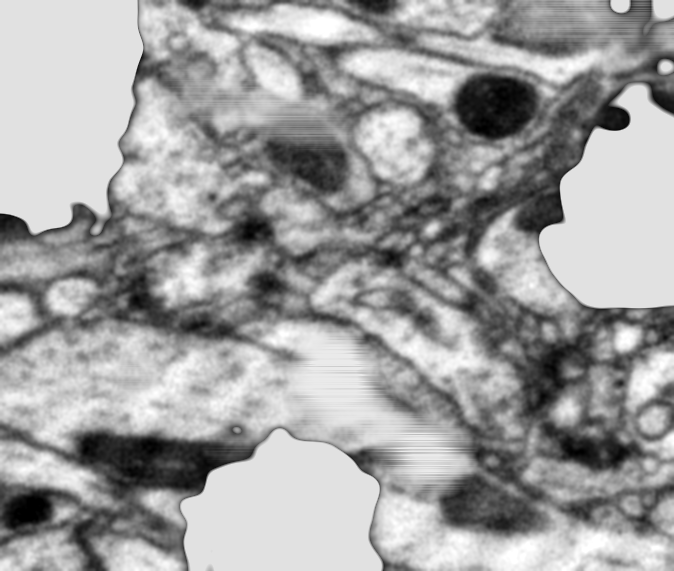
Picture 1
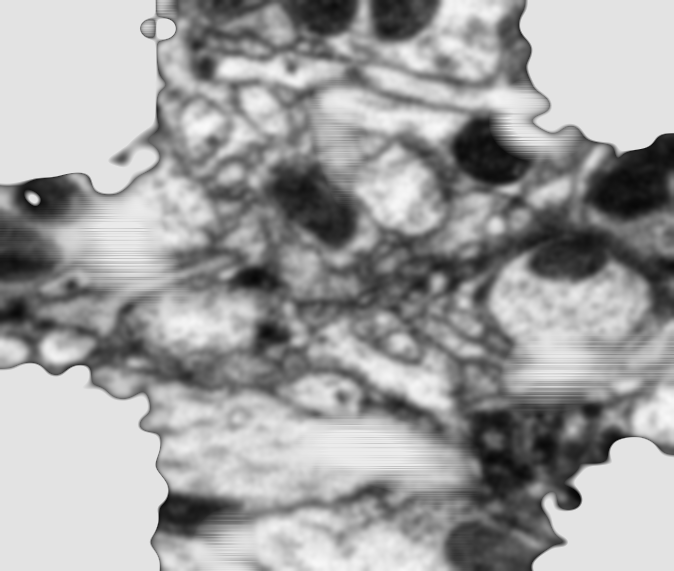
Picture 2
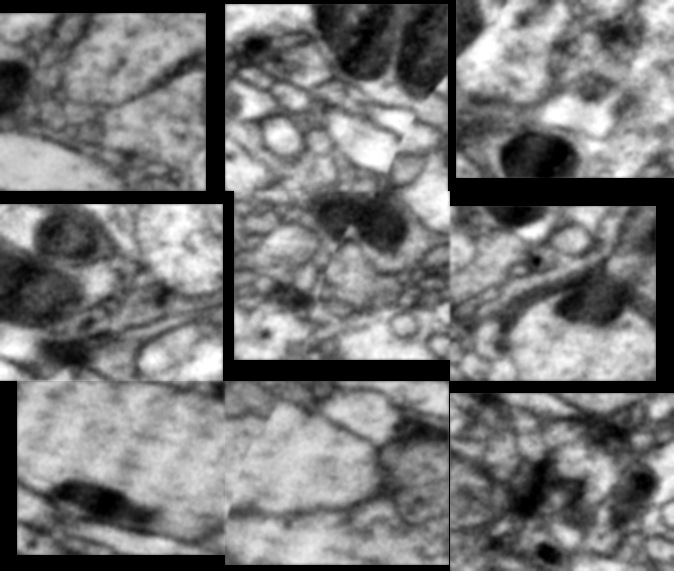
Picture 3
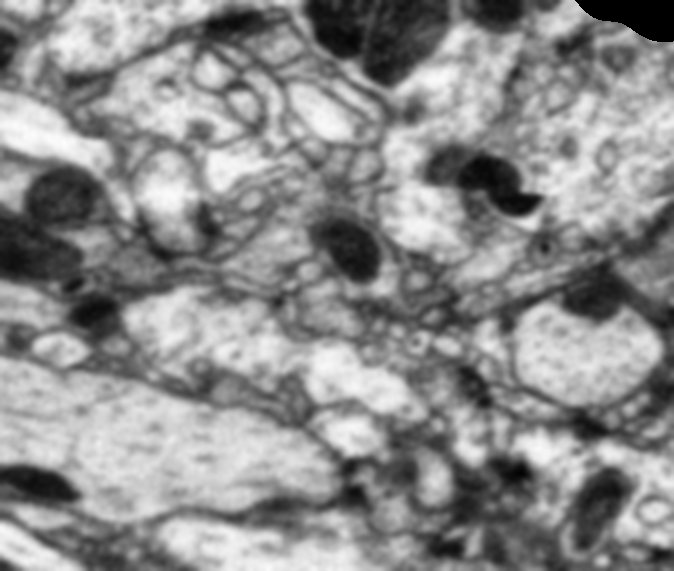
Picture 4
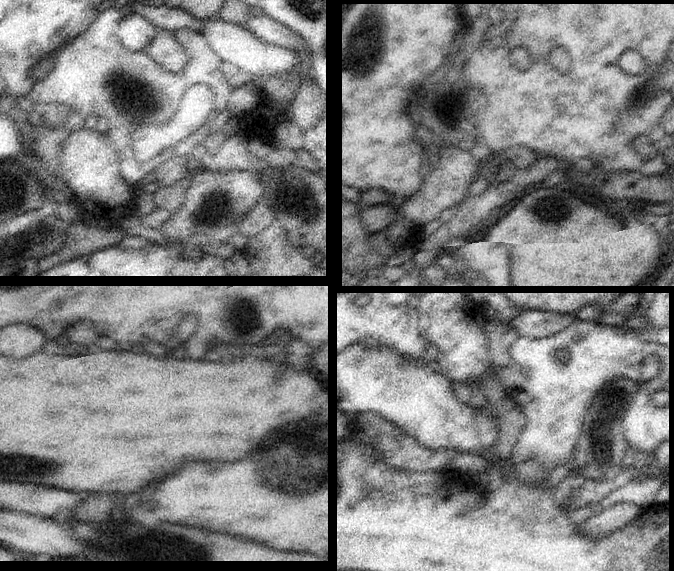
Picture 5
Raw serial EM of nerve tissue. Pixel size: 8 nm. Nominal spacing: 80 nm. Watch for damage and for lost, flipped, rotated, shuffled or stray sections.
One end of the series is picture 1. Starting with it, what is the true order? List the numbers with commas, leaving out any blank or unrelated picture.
1, 2, 3, 4, 5

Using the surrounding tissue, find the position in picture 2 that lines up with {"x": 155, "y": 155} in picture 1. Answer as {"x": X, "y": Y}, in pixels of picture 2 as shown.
{"x": 154, "y": 203}

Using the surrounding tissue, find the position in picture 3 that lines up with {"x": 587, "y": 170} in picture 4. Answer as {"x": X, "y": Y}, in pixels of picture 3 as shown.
{"x": 638, "y": 146}

